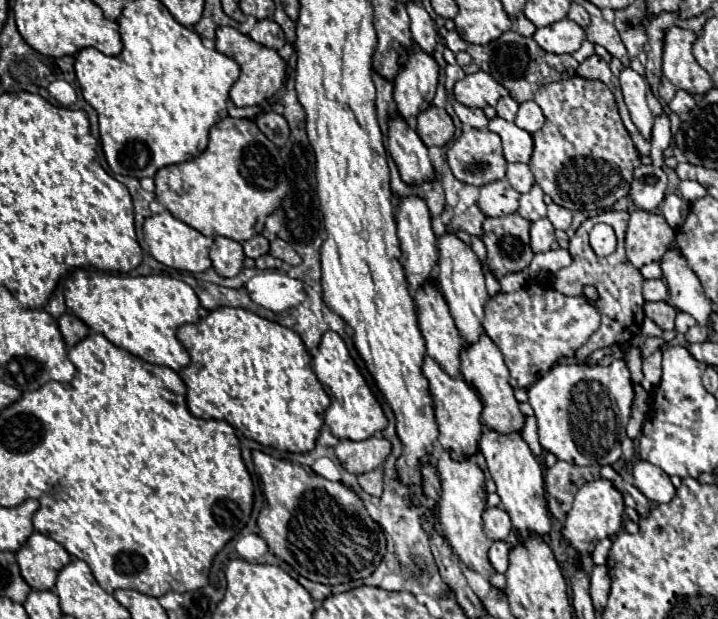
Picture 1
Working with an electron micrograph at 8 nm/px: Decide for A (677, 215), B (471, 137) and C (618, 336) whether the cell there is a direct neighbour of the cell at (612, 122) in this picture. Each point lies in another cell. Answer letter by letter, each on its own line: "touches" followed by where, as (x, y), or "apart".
A: apart
B: apart
C: touches (601, 211)

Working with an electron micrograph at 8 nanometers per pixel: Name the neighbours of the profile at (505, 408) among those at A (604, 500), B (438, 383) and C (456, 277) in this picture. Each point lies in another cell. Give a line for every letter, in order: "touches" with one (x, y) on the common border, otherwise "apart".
A: apart
B: touches (477, 395)
C: touches (476, 341)

